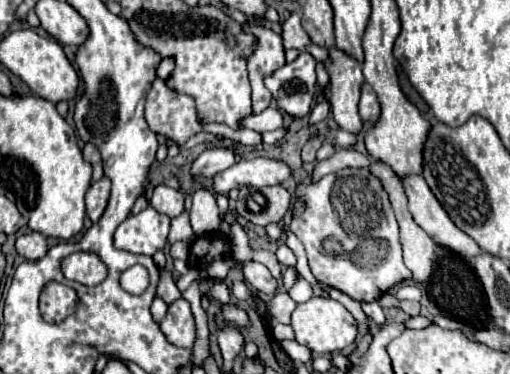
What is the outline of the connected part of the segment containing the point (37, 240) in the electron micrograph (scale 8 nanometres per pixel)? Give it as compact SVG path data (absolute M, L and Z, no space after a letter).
M26 233L16 239L16 253L22 255L24 259L30 259L30 261L42 259L48 249L50 249L48 241L42 233Z

